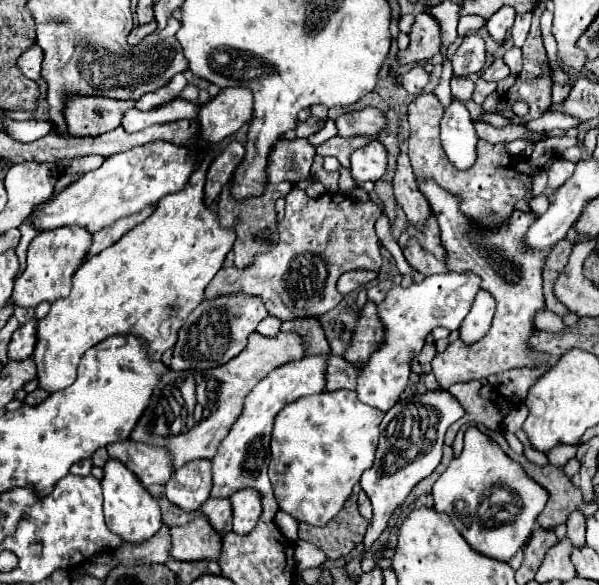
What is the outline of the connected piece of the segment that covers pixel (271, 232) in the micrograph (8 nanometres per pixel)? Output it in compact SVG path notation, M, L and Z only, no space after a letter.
M230 182L224 186L220 200L218 200L218 214L220 214L220 222L222 226L232 226L236 224L236 242L234 242L234 266L236 268L248 268L254 262L256 254L268 252L270 246L278 244L280 236L278 236L278 220L276 220L276 210L274 210L274 202L280 196L288 196L288 192L292 190L290 182L280 182L280 184L266 184L264 194L262 196L252 196L246 200L234 200L230 196Z

